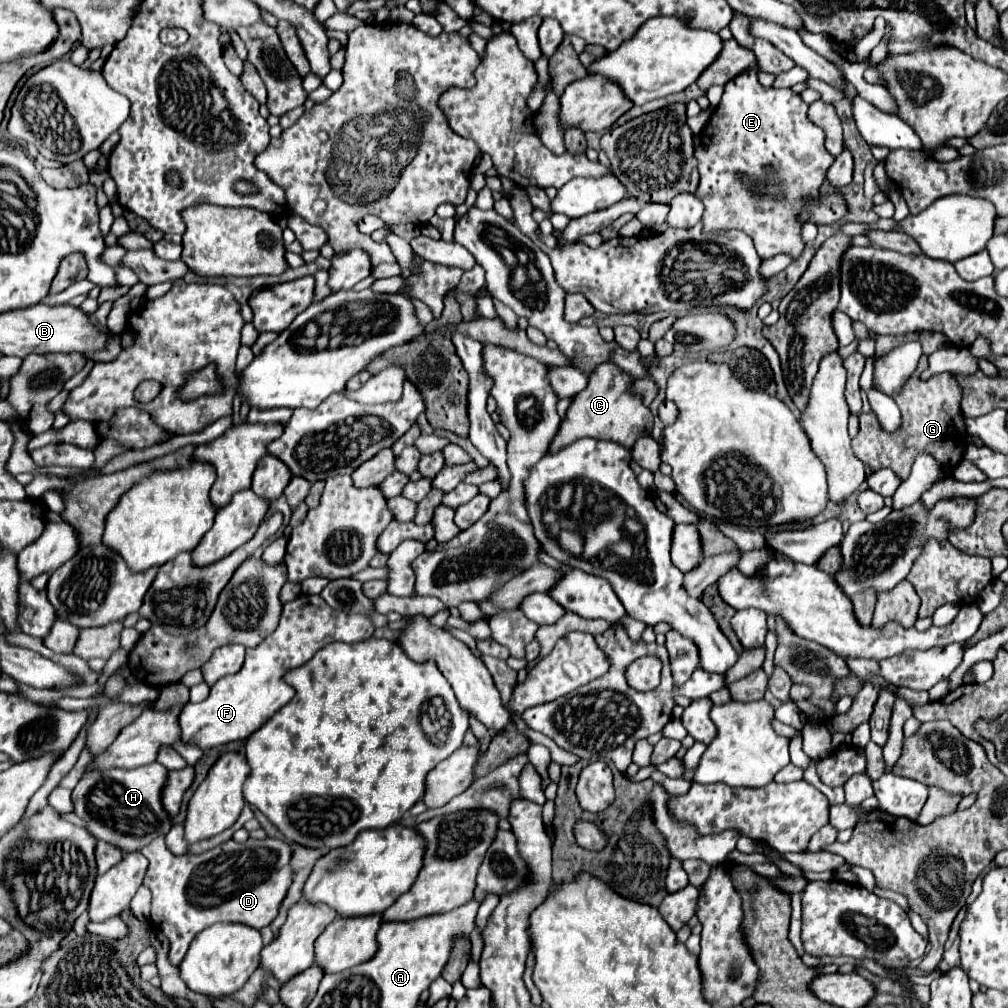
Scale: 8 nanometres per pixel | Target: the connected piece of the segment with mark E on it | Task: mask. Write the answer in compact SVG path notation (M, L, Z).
M757 68L739 74L725 84L723 98L713 110L709 122L703 126L701 146L695 150L701 182L697 198L703 202L703 230L743 230L753 238L759 258L769 260L777 254L787 254L793 260L805 250L801 238L801 212L817 202L825 172L835 160L825 148L825 134L807 118L807 104L793 90L771 90L757 82Z

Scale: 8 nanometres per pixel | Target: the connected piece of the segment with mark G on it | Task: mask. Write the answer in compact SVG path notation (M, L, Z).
M921 356L915 374L911 374L911 378L907 380L907 386L903 386L899 394L891 396L901 410L901 426L895 432L885 432L875 412L859 414L859 434L853 438L853 450L855 456L859 456L861 462L871 468L871 472L889 468L901 480L907 480L915 456L923 452L939 462L941 468L939 480L945 480L963 460L963 452L967 448L965 442L967 430L959 408L961 388L955 382L955 378L947 372L925 378L925 370L927 370L927 356Z

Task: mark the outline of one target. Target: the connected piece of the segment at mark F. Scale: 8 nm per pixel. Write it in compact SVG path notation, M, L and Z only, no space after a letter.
M297 596L293 602L283 606L277 630L259 646L247 650L243 668L237 674L225 676L215 686L211 686L207 700L199 704L185 704L181 712L183 740L193 742L199 748L211 748L247 738L295 696L295 690L283 680L285 670L303 666L317 650L325 648L327 644L353 644L367 640L373 636L373 630L373 622L367 614L347 614L333 610L321 596Z

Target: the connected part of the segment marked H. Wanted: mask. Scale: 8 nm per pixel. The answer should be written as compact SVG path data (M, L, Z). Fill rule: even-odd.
M159 762L133 770L107 768L87 770L73 790L75 814L87 822L87 830L97 838L119 846L123 852L141 850L157 836L171 830L171 818L161 808L161 790L167 780L167 768Z

